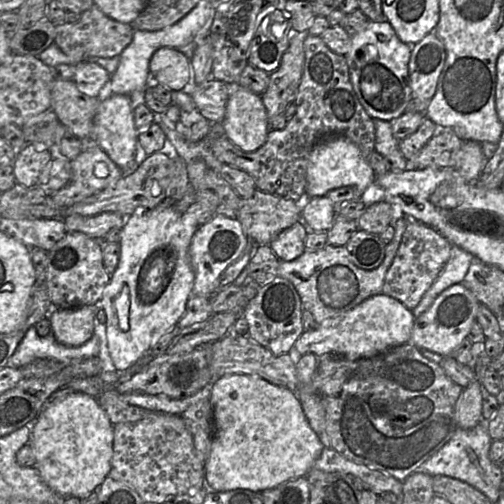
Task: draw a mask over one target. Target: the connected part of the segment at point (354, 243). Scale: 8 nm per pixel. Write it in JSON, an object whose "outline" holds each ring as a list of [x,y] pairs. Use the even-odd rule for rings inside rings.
{"outline":[[[362,230],[357,231],[345,245],[351,262],[366,271],[378,268],[385,258],[385,246],[380,237]]]}

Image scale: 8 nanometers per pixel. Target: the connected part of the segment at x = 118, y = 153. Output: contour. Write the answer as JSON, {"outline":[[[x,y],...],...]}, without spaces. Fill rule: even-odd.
{"outline":[[[113,94],[100,101],[94,117],[93,138],[101,149],[118,166],[123,175],[132,174],[146,159],[146,154],[138,143],[138,129],[134,122],[134,111],[127,95]]]}

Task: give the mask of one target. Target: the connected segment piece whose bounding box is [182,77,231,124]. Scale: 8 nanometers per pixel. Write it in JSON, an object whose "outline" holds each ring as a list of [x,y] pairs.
{"outline":[[[210,77],[199,85],[189,82],[182,90],[192,96],[198,111],[211,124],[223,121],[231,93],[229,84]]]}

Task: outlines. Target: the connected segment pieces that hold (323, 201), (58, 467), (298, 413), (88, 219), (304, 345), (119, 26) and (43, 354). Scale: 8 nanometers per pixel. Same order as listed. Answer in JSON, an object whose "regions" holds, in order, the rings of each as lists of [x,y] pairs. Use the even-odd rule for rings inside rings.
{"regions":[[[[327,196],[307,197],[301,202],[300,214],[306,233],[327,232],[335,221],[336,209]]],[[[74,392],[47,404],[36,418],[31,446],[44,483],[63,497],[84,499],[97,491],[111,470],[114,425],[96,398]]],[[[231,374],[214,379],[209,397],[213,416],[213,439],[204,464],[205,486],[214,492],[246,489],[262,492],[287,481],[307,477],[324,449],[310,427],[297,394],[257,375]]],[[[103,212],[103,213],[92,215],[92,216],[82,216],[82,215],[74,214],[74,215],[67,216],[64,219],[64,224],[67,232],[82,232],[98,241],[103,241],[104,236],[111,229],[114,229],[114,228],[122,229],[122,227],[124,226],[124,216],[130,216],[130,215],[119,215],[112,212]]],[[[381,293],[366,299],[341,317],[325,322],[318,329],[303,332],[292,351],[295,351],[295,356],[336,354],[350,361],[370,358],[410,343],[414,319],[412,312],[401,302]]],[[[94,5],[81,13],[79,22],[57,25],[55,31],[56,45],[70,58],[112,58],[120,55],[131,43],[135,30],[130,24],[111,19]]],[[[35,325],[31,326],[19,343],[16,351],[10,357],[7,367],[22,368],[37,359],[54,359],[68,363],[72,359],[87,359],[98,357],[100,351],[100,339],[93,336],[84,344],[77,347],[68,347],[58,343],[51,332],[41,337],[37,333]]]]}

